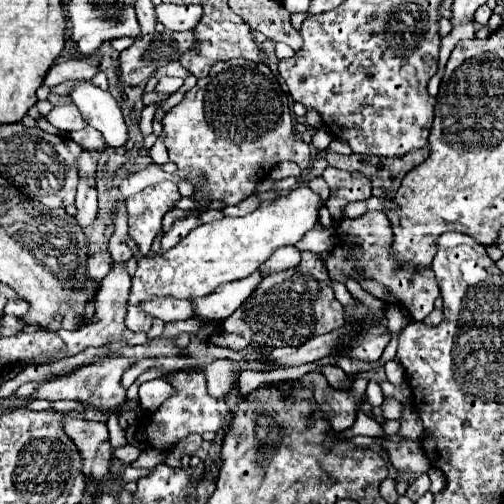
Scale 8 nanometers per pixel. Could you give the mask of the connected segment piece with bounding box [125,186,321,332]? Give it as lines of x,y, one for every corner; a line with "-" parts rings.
307,186
293,190
287,198
281,196
277,200
267,200
261,202
261,206
241,218
223,218
217,222
209,222
209,224
201,224
199,228
191,230
189,236
185,236
177,246
169,248
167,252
159,252
155,256
147,256
141,258
137,256
137,269
132,278
132,286
129,299
127,302
127,314
125,318
125,326
133,332
149,332
153,318
149,314
145,314
140,308
143,301
154,297
169,297
177,299
194,299
196,297
207,296
211,294
219,284
223,282
233,282
239,278
245,278
249,274
253,274
265,260
271,258
271,254
281,248
281,246
295,246
307,230
311,230
317,224
319,218
319,202
321,198

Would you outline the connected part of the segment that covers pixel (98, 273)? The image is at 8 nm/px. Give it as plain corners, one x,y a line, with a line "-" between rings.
99,250
95,252
89,262
87,262
87,270
89,270
89,276
95,280
95,282
101,282
105,278
105,274
111,270
111,256
107,250

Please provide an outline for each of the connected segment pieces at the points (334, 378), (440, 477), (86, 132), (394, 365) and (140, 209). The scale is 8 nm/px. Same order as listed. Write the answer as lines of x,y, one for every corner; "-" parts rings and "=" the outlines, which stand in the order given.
324,365
320,369
333,388
344,391
351,390
351,387
341,386
343,385
343,381
347,378
347,376
340,367
334,365
=
433,466
429,469
428,476
431,480
430,492
435,495
437,492
443,490
446,484
446,478
438,468
433,468
=
85,126
83,130
77,130
77,132
71,132
69,134
71,140
75,140
79,146
83,146
85,150
99,150
105,146
103,138
101,138
101,132
91,128
91,126
=
391,360
391,362
385,364
385,374
387,374
389,382
393,382
393,384
401,384
401,382
405,380
405,370
403,370
403,366
401,366
399,362
395,362
395,360
=
165,180
127,200
129,236
137,242
141,256
149,254
149,248
161,230
161,220
165,212
173,208
177,198
181,198
177,184

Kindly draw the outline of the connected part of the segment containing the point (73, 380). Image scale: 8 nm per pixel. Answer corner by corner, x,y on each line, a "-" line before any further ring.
107,358
101,364
93,364
93,366
83,366
79,370
75,370
69,376
63,378
53,378
49,382
45,382
29,400
37,400
37,398
45,398
45,400
79,400
85,406
95,406
99,410
113,410
126,402
126,390
119,384
121,374
131,366
129,358

